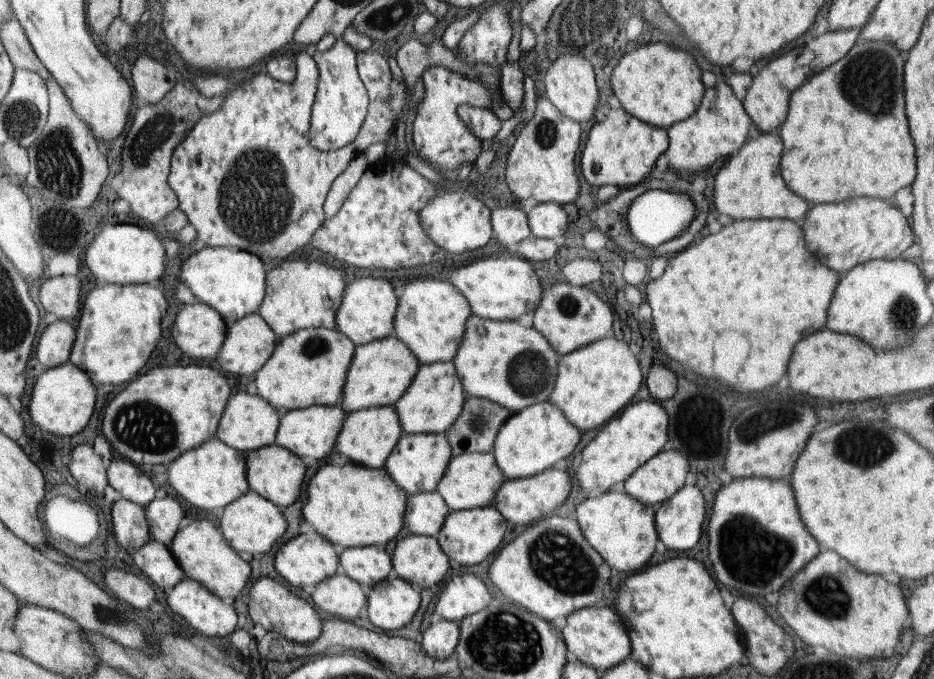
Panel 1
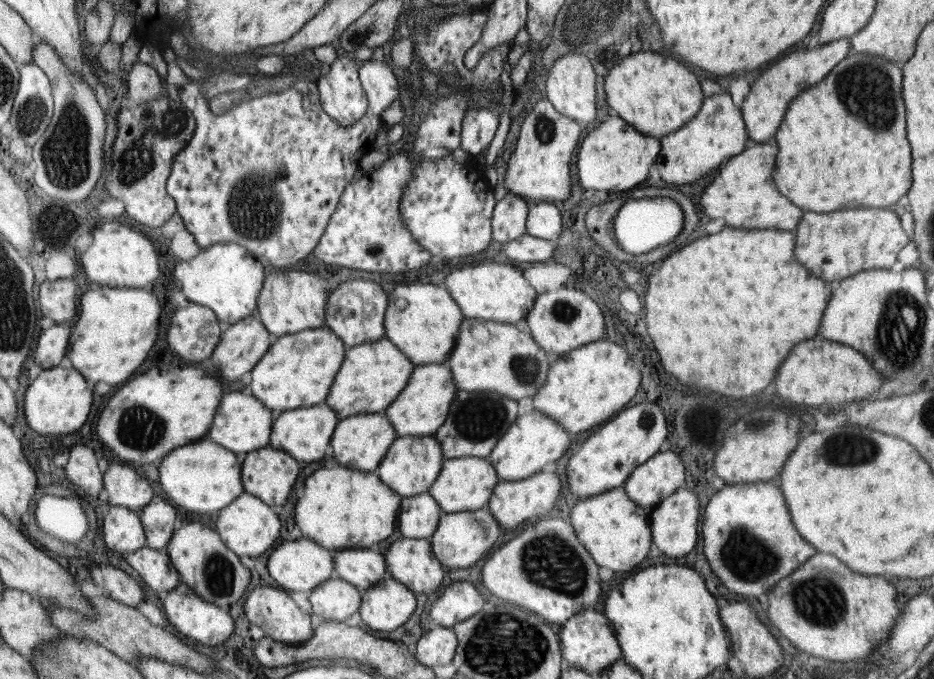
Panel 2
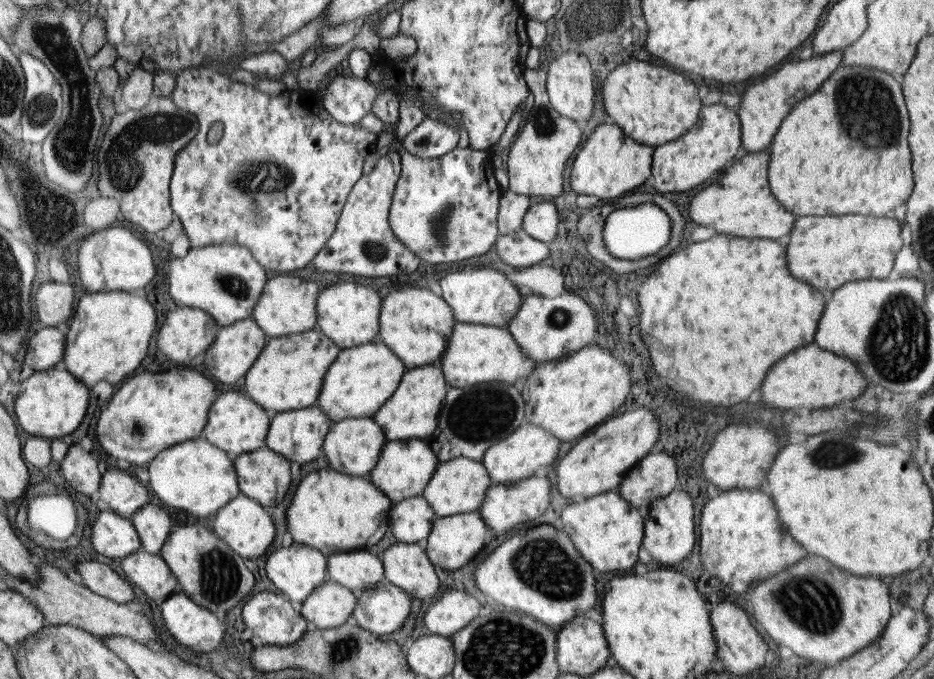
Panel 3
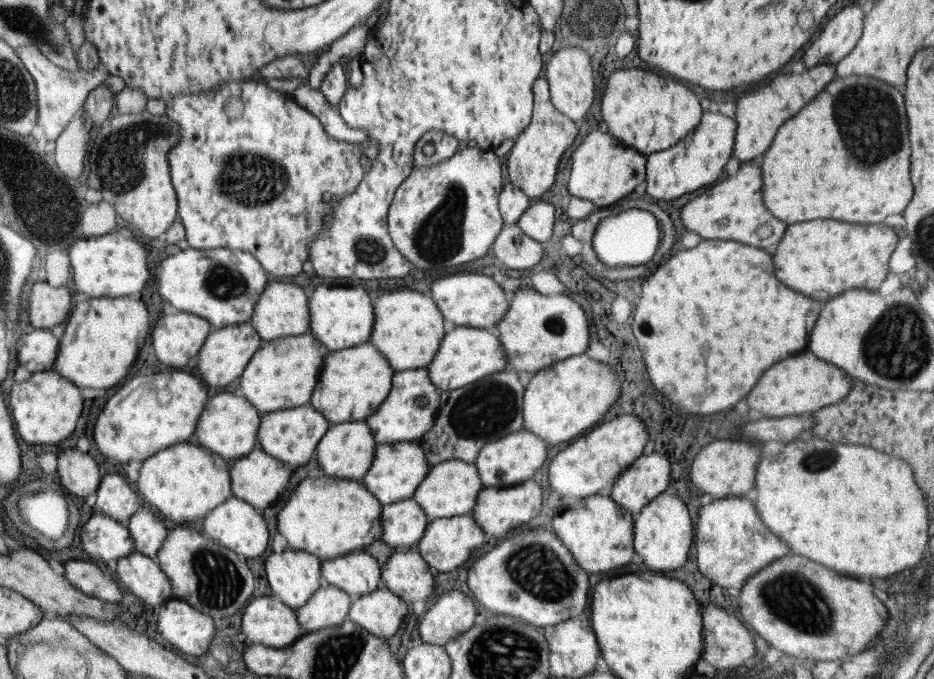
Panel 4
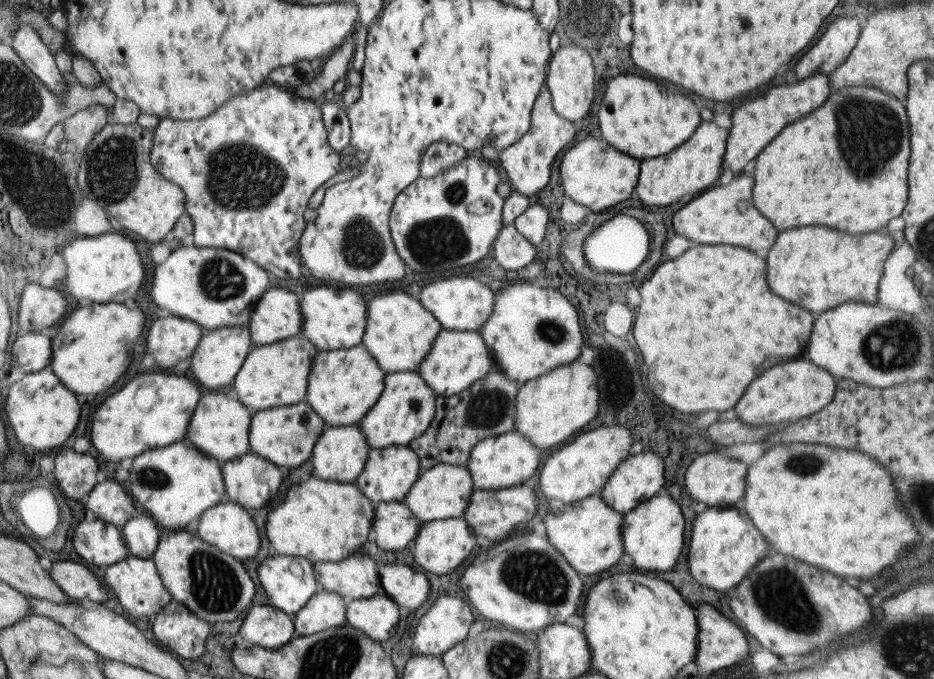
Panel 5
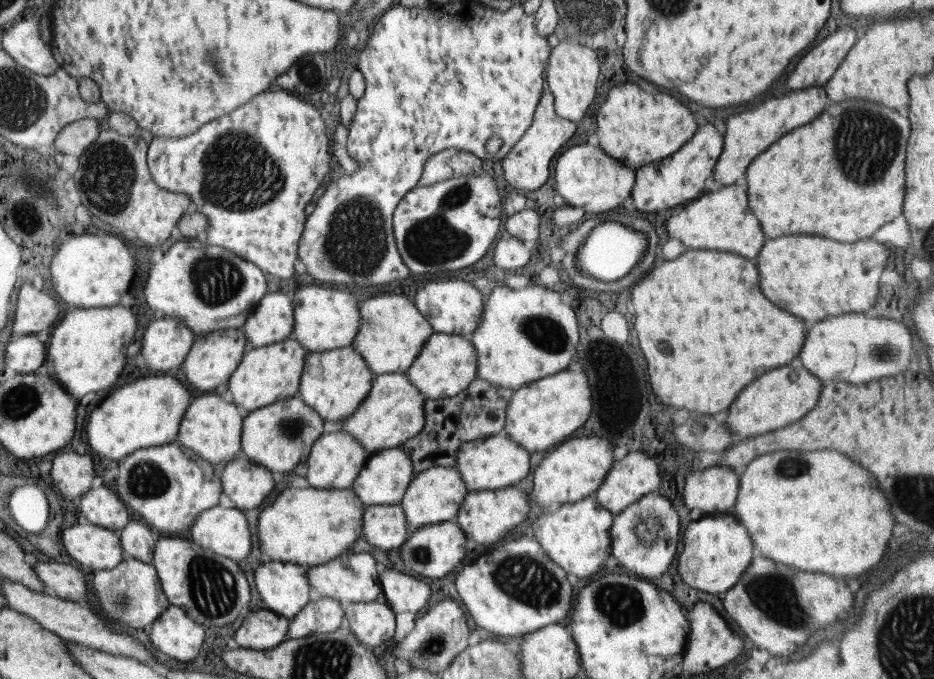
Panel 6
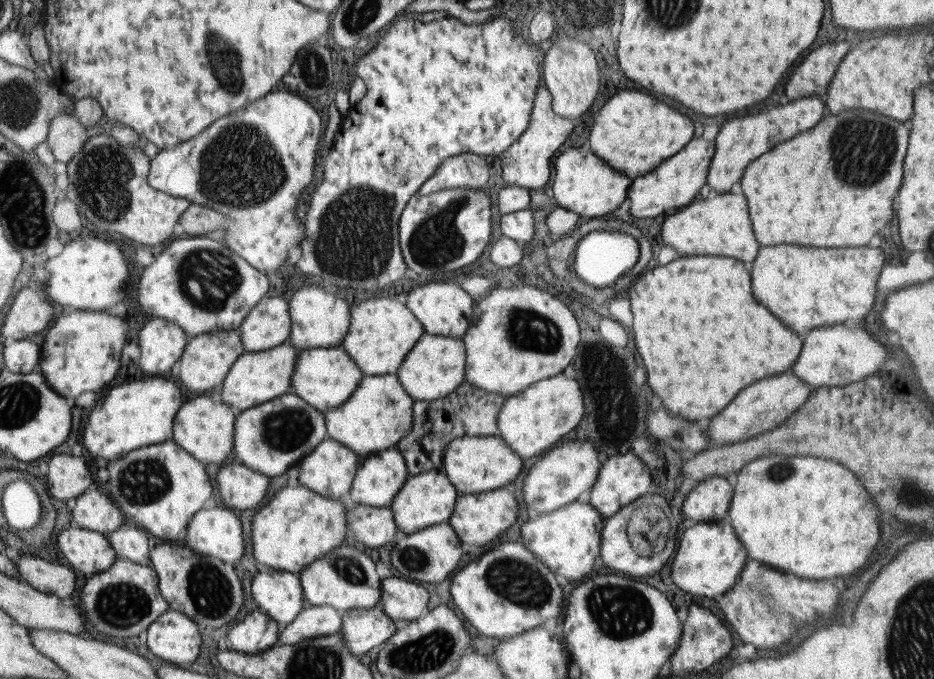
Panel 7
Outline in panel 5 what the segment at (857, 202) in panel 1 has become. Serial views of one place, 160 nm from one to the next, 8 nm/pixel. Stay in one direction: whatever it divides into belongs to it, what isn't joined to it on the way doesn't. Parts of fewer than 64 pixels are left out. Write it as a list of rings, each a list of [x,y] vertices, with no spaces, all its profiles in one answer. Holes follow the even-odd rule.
[[[806,226],[798,230],[779,231],[775,243],[764,253],[768,260],[768,284],[776,296],[790,300],[808,309],[814,315],[826,312],[845,302],[877,303],[880,278],[884,270],[884,263],[891,251],[896,248],[894,240],[879,231],[850,234],[830,228],[829,226]]]

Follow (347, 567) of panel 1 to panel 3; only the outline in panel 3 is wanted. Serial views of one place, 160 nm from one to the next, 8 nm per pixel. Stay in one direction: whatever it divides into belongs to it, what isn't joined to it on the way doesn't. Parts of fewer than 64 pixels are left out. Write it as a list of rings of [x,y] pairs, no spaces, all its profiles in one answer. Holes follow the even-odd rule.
[[[367,550],[346,551],[327,558],[328,579],[360,594],[385,578],[380,558]]]

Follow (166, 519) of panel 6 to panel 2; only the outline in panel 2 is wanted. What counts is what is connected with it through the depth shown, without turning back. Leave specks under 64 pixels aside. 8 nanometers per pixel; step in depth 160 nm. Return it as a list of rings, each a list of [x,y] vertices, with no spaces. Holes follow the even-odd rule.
[[[204,438],[204,442],[174,449],[174,454],[170,452],[154,465],[158,468],[158,482],[164,494],[172,500],[172,504],[178,504],[198,514],[219,512],[232,504],[244,492],[236,456],[228,452],[224,446],[214,441],[206,442],[206,440],[209,439]]]

